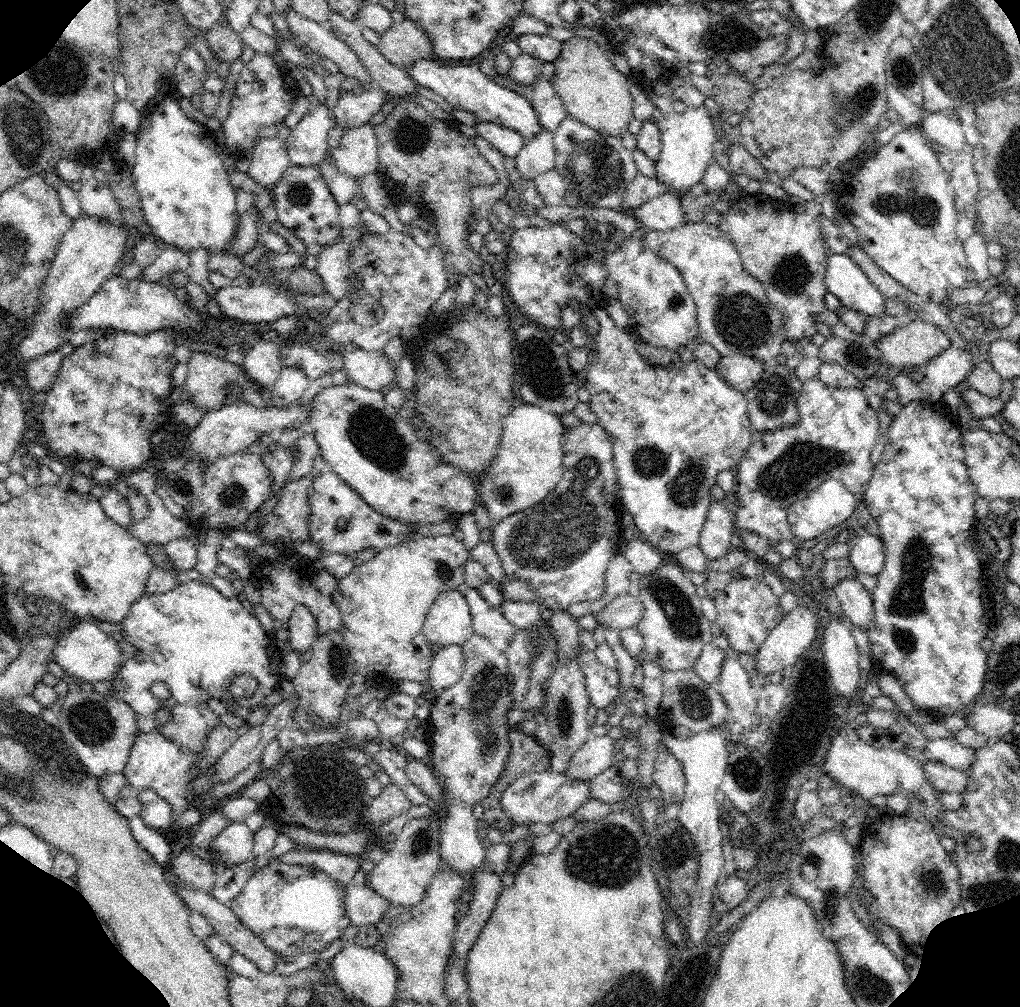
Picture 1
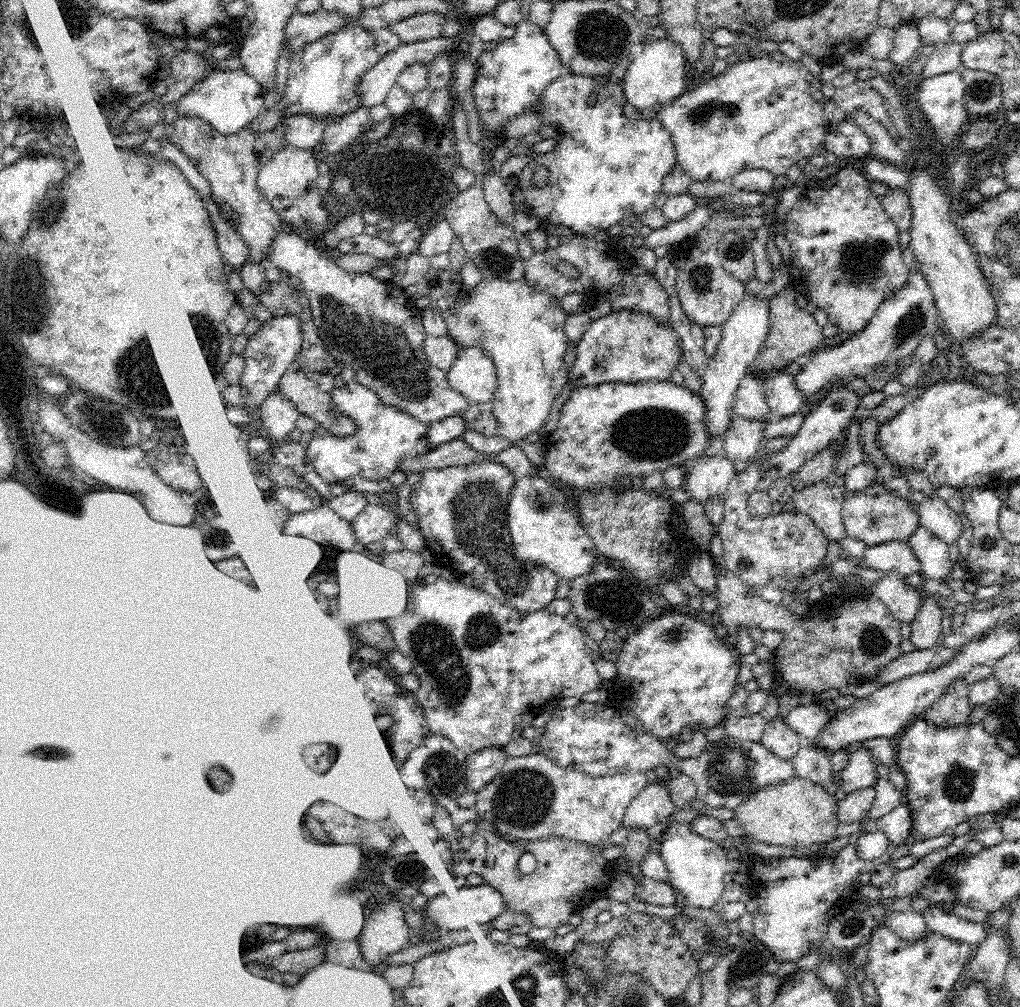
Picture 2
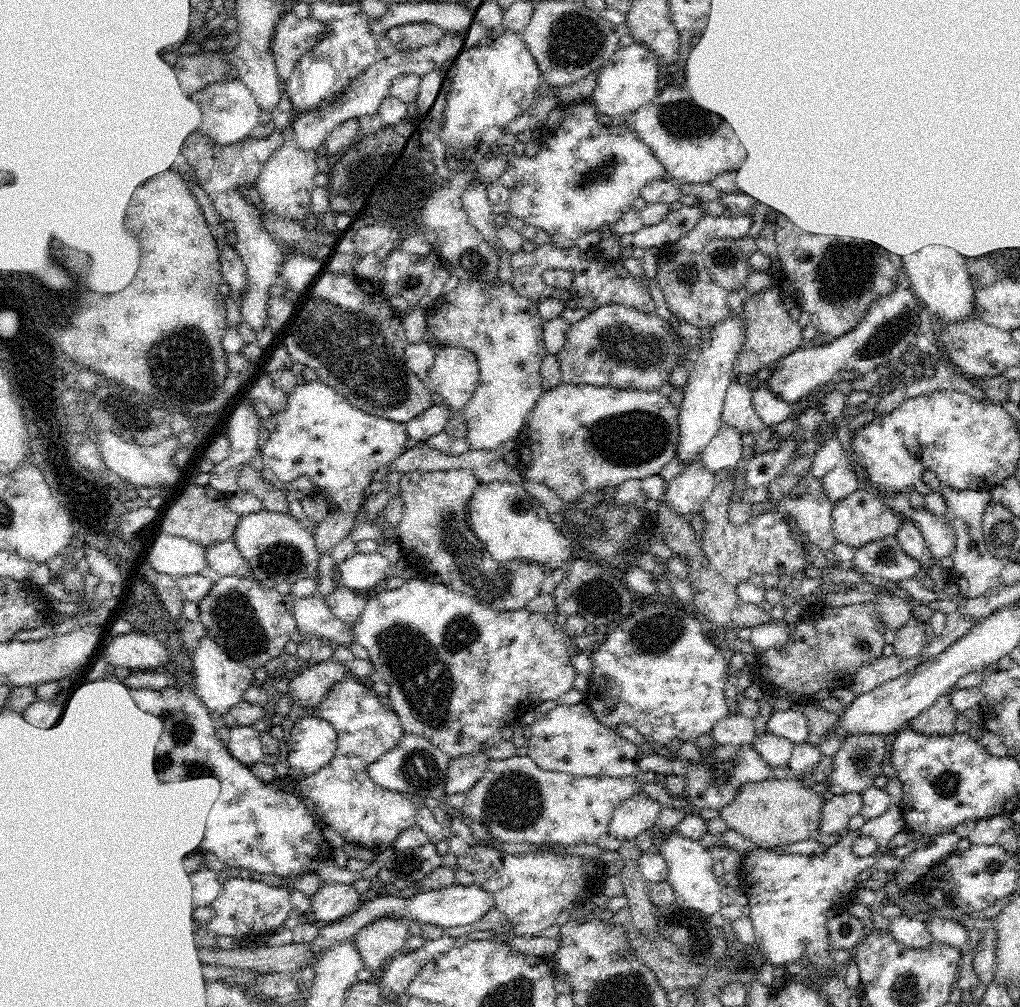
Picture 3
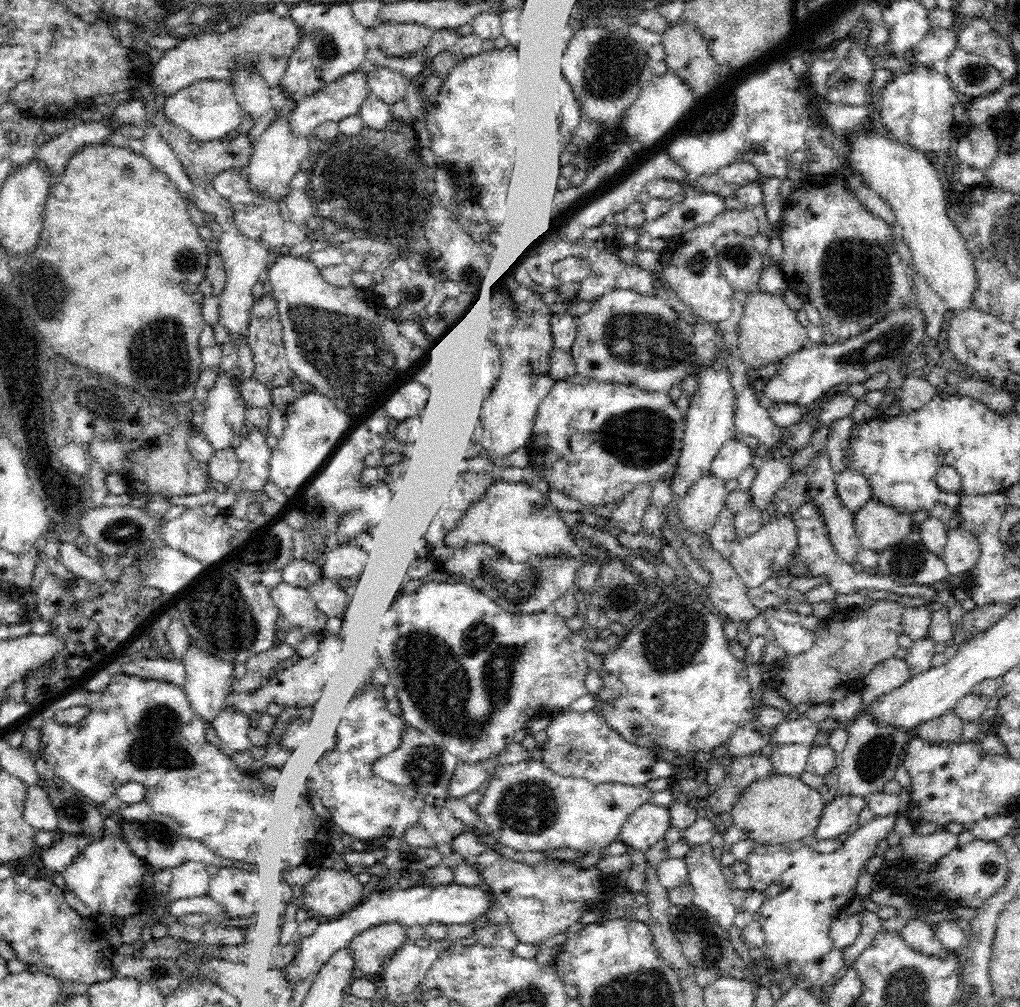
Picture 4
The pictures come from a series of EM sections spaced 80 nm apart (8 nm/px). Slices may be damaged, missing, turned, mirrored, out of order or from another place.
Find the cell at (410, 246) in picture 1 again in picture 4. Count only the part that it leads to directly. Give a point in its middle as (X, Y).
(750, 556)

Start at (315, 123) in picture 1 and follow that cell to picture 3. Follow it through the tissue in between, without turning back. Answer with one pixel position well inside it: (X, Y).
(913, 541)

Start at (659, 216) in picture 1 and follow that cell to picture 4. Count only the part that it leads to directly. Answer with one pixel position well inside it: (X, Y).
(645, 828)

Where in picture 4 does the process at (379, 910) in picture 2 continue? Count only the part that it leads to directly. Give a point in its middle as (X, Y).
(370, 949)

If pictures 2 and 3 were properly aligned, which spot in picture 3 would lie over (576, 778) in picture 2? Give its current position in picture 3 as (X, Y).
(565, 778)

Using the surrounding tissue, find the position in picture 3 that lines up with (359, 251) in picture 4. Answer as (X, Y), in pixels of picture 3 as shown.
(358, 239)

